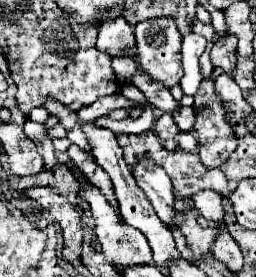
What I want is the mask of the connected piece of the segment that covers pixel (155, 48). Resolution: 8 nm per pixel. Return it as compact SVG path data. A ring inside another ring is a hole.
M152 18L136 24L138 56L144 72L172 88L182 78L182 34L174 18Z

